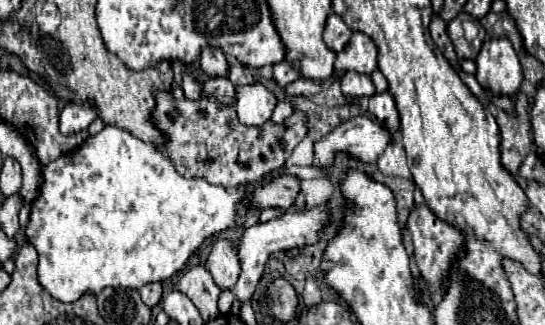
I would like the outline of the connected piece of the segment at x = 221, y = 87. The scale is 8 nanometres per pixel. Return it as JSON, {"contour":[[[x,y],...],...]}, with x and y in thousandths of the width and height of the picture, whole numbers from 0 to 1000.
{"contour":[[[418,237],[382,243],[371,262],[371,292],[393,298],[396,311],[404,311],[404,323],[429,323],[433,317],[433,274],[429,274],[426,249],[418,249]]]}

